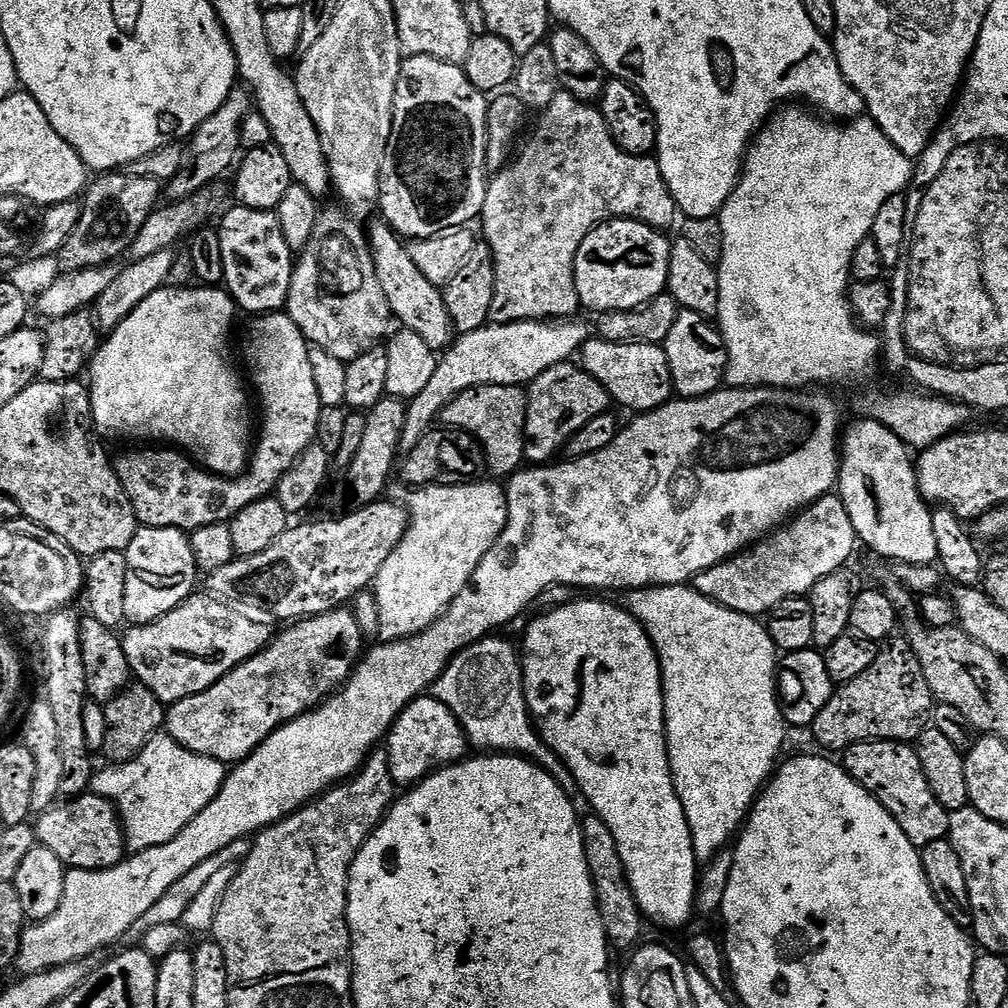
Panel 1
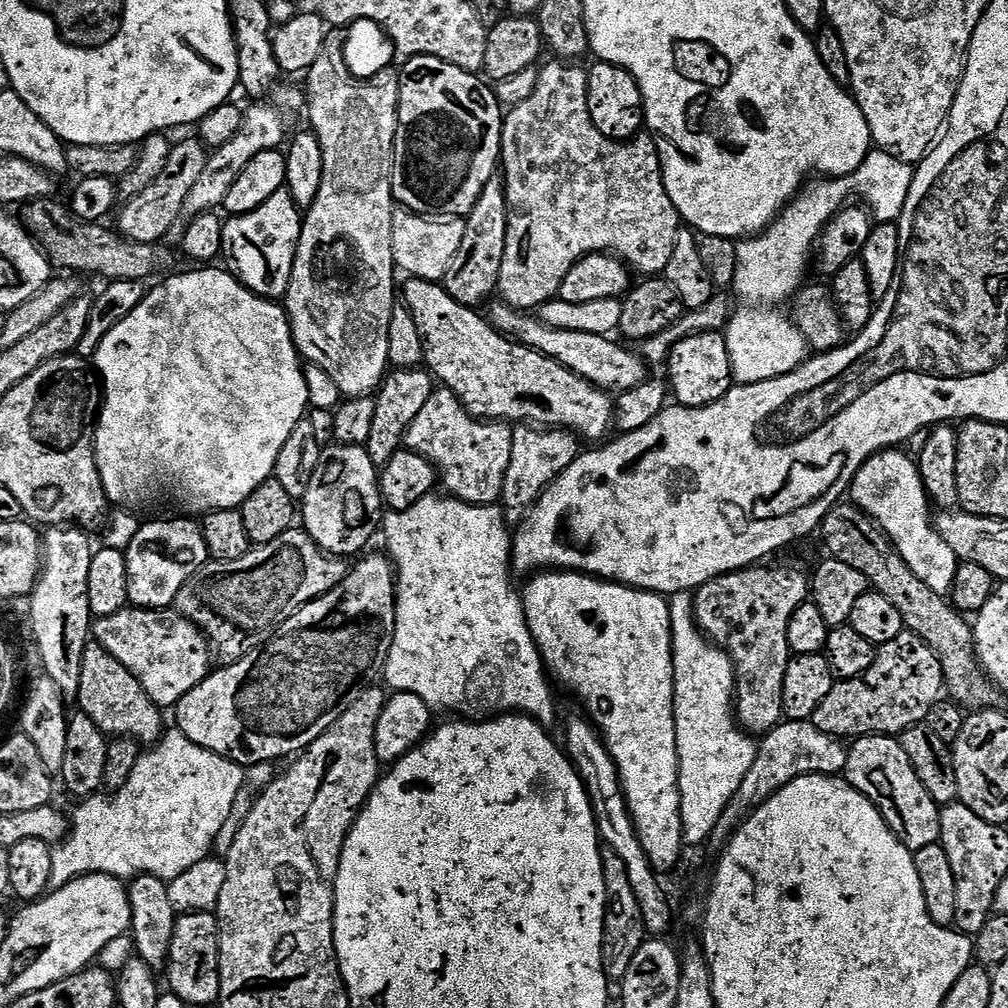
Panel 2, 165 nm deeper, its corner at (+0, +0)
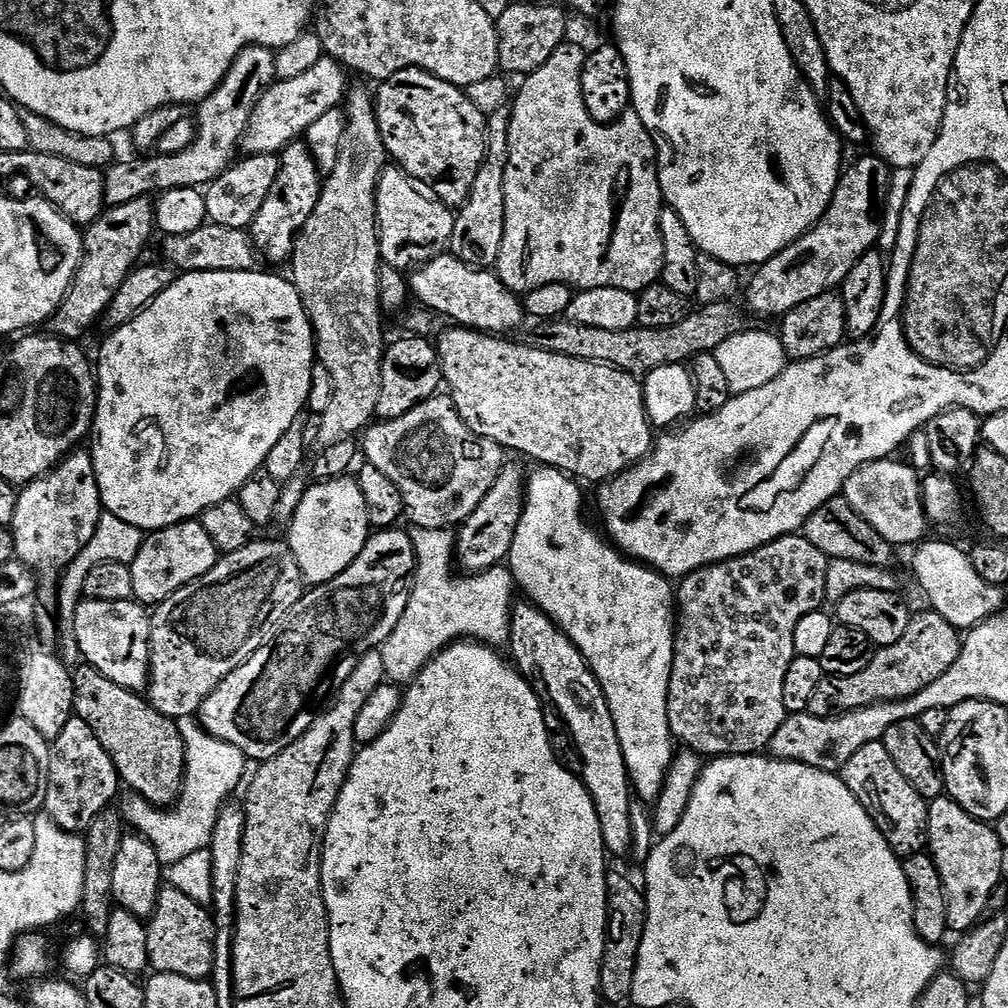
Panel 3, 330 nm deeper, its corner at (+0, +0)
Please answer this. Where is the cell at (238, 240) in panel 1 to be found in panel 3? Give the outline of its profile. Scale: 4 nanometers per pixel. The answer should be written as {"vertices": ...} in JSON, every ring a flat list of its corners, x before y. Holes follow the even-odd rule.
{"vertices":[[297,142,289,144,279,153,280,169,278,178,266,198,262,202,262,210,254,218,250,229,252,243,261,253,264,252,272,260,287,261,296,245,296,238,304,231,310,214,314,214,314,206,320,201,322,187,322,173,316,167,316,159,308,149,307,143]]}

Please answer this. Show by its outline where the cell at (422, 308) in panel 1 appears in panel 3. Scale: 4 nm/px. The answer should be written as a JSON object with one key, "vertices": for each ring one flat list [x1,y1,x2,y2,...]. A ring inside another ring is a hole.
{"vertices":[[463,326,448,327,452,328,446,329,445,332,443,329,438,336,438,351,440,353,440,365,444,371,444,384,451,395,458,414,462,418,462,422,466,422,466,426,470,426,470,430,474,430,474,434,498,442,500,447,509,453,521,452,524,456,530,456,532,459,537,460,535,462,537,465,559,468,561,472,580,482,585,482,584,480,607,482,617,476,621,476,629,468,636,467,652,451,654,427,651,421,648,420,646,406,644,405,643,383,637,377,631,376,629,372,623,372,614,366,599,364,593,360,570,358,562,354,547,352,541,348,532,347,531,343,528,342,511,344,508,341,511,339,501,338,496,334,485,334]]}

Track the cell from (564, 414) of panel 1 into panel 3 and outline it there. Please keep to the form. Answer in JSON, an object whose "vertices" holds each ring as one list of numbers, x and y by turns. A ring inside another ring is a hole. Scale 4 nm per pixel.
{"vertices":[[505,463,498,474,494,486,490,486,490,494,478,502,474,514,470,514,456,532,455,563,460,564,465,573,485,572,503,565,507,561,514,534,518,530,518,522,524,513,524,497,526,495,526,471,520,464]]}

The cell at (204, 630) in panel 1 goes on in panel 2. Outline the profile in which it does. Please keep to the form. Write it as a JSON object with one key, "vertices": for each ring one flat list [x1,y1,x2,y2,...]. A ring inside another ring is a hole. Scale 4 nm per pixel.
{"vertices":[[125,606,118,614,101,616,91,635,130,672,161,710,171,709,210,674,208,637,184,616,172,610]]}

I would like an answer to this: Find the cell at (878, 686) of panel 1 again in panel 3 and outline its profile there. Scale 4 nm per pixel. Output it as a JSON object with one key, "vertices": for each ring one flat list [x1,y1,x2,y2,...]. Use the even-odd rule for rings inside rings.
{"vertices":[[925,610,916,612,910,626,906,626,906,634,898,638,898,642,877,647,874,658,866,670,849,676,824,675,814,689,814,698,810,698,808,712,815,716,833,717,844,712,853,712,871,704,885,704,888,700,905,700,907,696,918,694,934,678,942,678,960,653,961,633,946,622,937,612]]}

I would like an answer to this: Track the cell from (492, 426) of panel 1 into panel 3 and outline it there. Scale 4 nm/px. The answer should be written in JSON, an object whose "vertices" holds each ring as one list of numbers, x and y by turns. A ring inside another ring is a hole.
{"vertices":[[448,394,431,396,402,414,402,418,373,423,362,439,363,459,398,486,407,519,412,519,418,528,463,524,466,517,474,514,478,502,490,494,490,486,494,486,506,463,505,449,490,438,474,434,462,422]]}

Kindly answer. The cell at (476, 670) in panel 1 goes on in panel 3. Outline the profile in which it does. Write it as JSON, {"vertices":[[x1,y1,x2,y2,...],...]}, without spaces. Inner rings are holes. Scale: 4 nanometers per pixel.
{"vertices":[[413,527,410,535,416,551,416,571,411,583,412,592,408,595,406,610,402,610,402,618,398,618,398,626,394,626,394,634,390,634,390,638,386,638,386,642,379,649,384,663,385,677,397,686,404,686,415,680,416,675,432,661,432,658,449,644,462,640,475,640,489,646,507,645,514,603,512,597,514,581,507,567,497,566,485,572,459,574,460,576,452,573,456,554,456,532,452,528]]}

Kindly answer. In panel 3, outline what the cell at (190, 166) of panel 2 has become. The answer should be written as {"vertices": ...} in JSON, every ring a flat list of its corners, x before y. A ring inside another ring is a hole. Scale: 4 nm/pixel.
{"vertices":[[149,197,126,202,117,208,109,207,83,233,84,253,76,271,76,279,64,296,58,310,46,322,51,335,61,340,83,341,83,336,107,313,110,302,122,282,137,267,140,251,156,228,156,206]]}

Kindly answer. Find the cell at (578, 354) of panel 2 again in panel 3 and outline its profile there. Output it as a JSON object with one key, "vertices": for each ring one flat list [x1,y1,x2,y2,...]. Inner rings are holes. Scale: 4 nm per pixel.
{"vertices":[[445,254,434,258,429,264,424,264,421,268,415,269,410,276,410,292,413,297,416,296,423,307,439,314,441,317,449,316,449,321,457,325,471,328,485,334,512,334,516,327,523,320,526,320,526,313,521,297,517,293,511,292,495,271,482,268,471,268,466,266,458,257,451,254]]}

